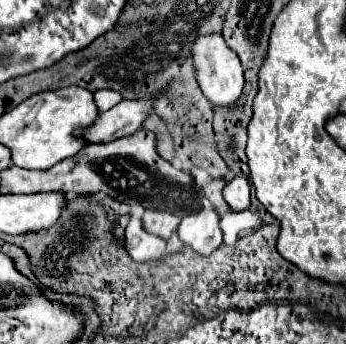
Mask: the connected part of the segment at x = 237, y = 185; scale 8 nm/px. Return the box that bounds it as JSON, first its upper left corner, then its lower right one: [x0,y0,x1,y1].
[223,175,251,211]

